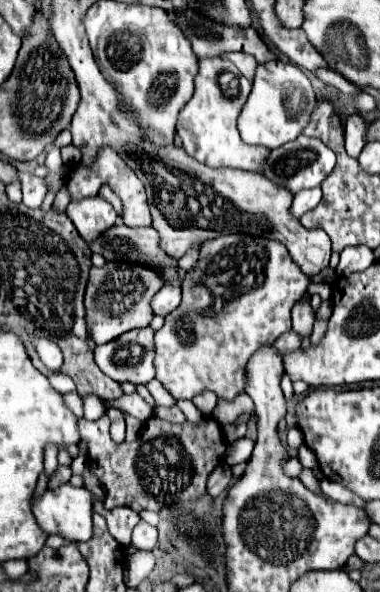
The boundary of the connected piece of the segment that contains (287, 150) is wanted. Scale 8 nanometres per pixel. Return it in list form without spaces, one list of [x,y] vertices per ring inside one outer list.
[[[300,135],[298,139],[270,151],[268,159],[262,165],[262,175],[268,177],[272,183],[288,189],[292,195],[296,195],[302,189],[318,187],[332,173],[334,165],[336,165],[336,155],[326,143],[322,143],[316,137]]]

